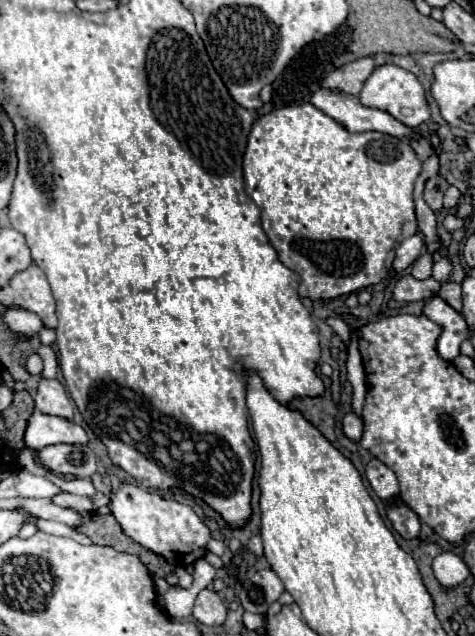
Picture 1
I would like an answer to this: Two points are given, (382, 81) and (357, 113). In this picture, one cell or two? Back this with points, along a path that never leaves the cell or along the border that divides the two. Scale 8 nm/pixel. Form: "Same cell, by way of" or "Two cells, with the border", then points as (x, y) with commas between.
Two cells, with the border (359, 97), (365, 106), (386, 110), (391, 116), (403, 122), (403, 124), (415, 129)

